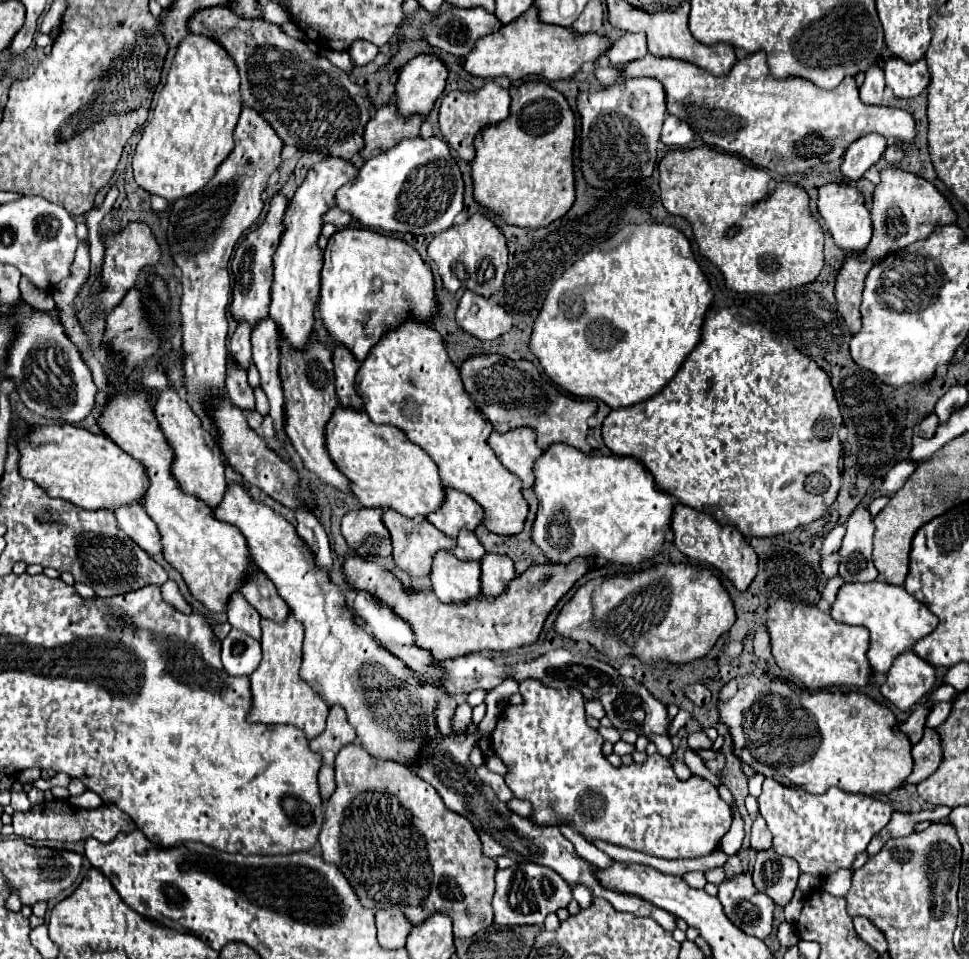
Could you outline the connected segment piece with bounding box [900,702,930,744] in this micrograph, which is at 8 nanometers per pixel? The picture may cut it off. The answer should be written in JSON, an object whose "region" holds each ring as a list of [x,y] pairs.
{"region":[[[922,702],[914,708],[914,712],[910,714],[910,718],[906,722],[900,724],[900,730],[908,736],[908,740],[912,744],[918,744],[920,738],[922,738],[922,732],[924,732],[924,722],[926,722],[926,714],[928,714],[928,704]]]}

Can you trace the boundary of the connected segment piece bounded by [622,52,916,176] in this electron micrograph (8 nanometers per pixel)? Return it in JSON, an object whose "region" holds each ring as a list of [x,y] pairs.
{"region":[[[756,52],[744,60],[738,60],[732,66],[732,70],[724,76],[712,76],[708,70],[686,60],[658,58],[652,54],[646,54],[646,58],[630,62],[628,66],[622,66],[622,70],[624,70],[624,78],[650,76],[650,78],[660,80],[666,90],[668,112],[688,122],[706,144],[718,146],[726,152],[740,154],[752,160],[758,168],[768,168],[782,176],[794,174],[798,170],[808,170],[824,162],[836,162],[842,158],[850,142],[870,132],[878,132],[886,138],[892,136],[898,142],[910,142],[914,140],[914,134],[916,134],[914,118],[910,112],[888,108],[888,106],[864,104],[860,100],[859,89],[852,76],[844,78],[844,82],[840,82],[840,86],[834,90],[822,90],[816,84],[802,78],[778,80],[770,74],[768,66],[762,64],[762,52]]]}

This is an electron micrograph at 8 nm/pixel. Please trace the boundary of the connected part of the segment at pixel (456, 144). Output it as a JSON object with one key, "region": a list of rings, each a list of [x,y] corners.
{"region":[[[486,82],[476,92],[450,92],[444,96],[442,106],[440,106],[440,132],[444,134],[450,148],[454,148],[462,160],[472,162],[476,156],[476,148],[474,148],[476,134],[492,124],[506,120],[508,116],[510,116],[508,90],[496,82]]]}

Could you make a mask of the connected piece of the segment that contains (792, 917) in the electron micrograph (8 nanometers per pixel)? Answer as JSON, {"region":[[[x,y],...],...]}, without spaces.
{"region":[[[796,889],[792,900],[784,907],[785,919],[789,923],[796,923],[803,908],[804,896]]]}

